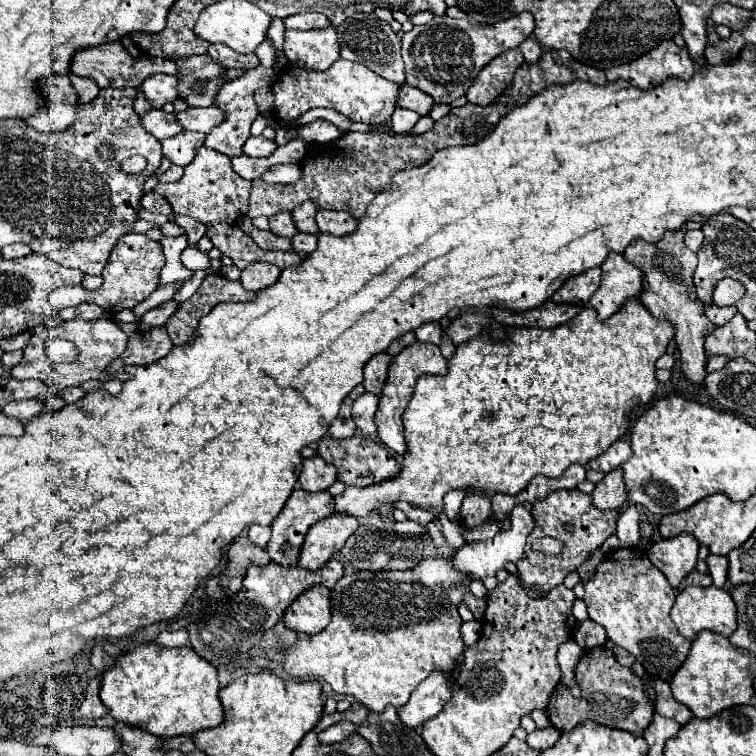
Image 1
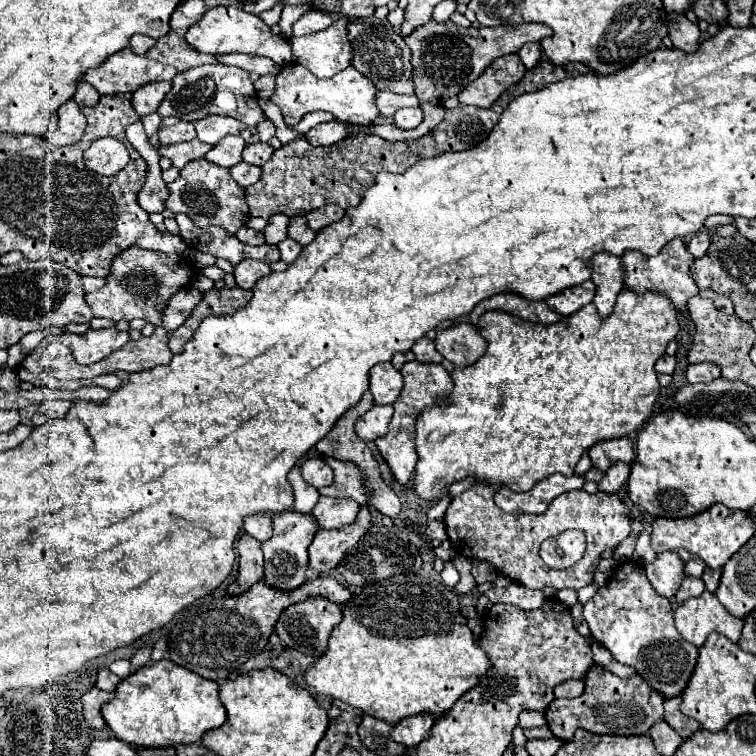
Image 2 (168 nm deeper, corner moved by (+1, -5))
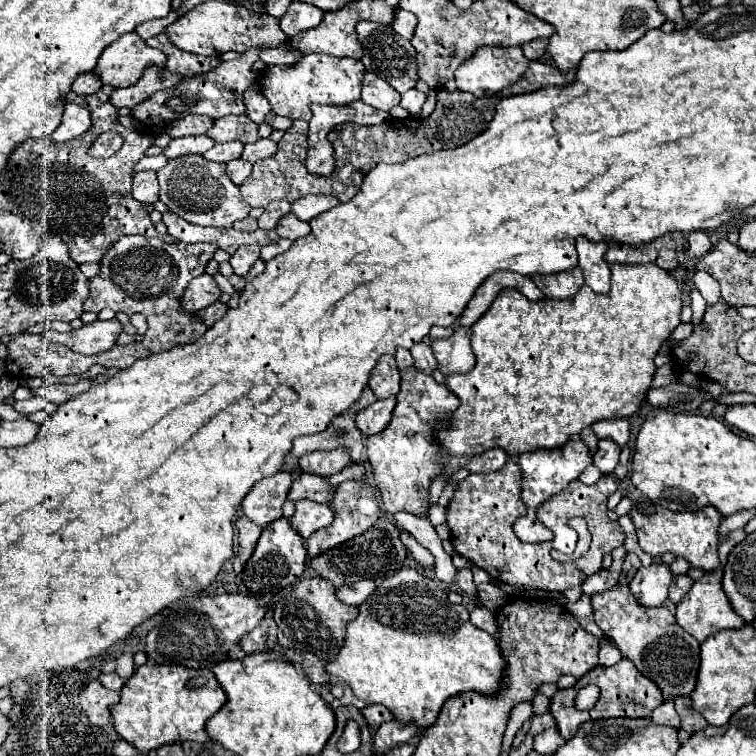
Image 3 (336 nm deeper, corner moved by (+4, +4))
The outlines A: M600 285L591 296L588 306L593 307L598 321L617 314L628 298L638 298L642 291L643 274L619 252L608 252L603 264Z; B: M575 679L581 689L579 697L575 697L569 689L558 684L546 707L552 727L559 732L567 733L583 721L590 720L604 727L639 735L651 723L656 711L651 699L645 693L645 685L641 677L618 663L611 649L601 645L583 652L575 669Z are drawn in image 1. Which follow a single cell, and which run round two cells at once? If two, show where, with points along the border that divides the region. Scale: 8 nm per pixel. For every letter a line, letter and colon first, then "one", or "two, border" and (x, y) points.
A: one
B: one

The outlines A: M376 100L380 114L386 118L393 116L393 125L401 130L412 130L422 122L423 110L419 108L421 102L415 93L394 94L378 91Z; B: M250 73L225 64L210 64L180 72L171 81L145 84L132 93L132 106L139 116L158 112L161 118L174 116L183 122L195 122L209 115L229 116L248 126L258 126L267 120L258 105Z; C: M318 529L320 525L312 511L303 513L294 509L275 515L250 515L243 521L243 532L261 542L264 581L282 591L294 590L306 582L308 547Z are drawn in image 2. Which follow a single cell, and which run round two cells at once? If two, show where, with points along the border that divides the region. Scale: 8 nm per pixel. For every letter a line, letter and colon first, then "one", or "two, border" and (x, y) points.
A: two, border (418, 107), (401, 108), (393, 116)
B: two, border (171, 81), (170, 88), (159, 104), (157, 111)
C: two, border (273, 515), (271, 519), (271, 535), (261, 543)

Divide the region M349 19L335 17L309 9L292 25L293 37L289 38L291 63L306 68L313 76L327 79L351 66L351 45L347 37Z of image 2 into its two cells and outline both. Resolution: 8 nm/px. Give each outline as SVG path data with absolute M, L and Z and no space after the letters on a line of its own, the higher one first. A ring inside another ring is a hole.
M309 9L292 25L293 36L307 36L326 30L333 23L333 18L321 11Z
M335 17L326 30L289 38L291 63L306 68L313 76L327 79L351 66L351 45L347 37L349 19Z

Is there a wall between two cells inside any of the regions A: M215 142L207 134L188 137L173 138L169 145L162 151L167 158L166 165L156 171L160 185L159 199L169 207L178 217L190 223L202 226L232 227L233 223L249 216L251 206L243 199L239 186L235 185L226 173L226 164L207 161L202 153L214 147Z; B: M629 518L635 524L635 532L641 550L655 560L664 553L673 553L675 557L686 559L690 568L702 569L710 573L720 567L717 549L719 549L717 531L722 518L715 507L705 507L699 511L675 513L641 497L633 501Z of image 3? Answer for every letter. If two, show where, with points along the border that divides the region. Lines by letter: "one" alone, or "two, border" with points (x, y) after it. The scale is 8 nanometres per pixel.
A: two, border (201, 155), (194, 153), (182, 154), (167, 160)
B: one

